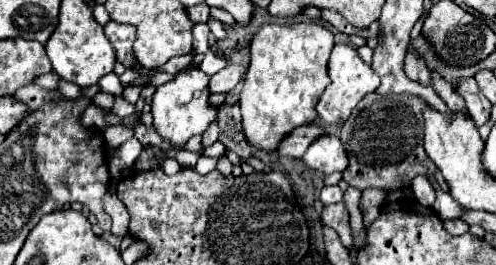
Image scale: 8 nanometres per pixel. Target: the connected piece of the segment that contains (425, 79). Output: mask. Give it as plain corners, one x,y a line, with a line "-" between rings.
411,51
407,53
407,59
405,59
405,73
411,81
417,81
421,85
431,85
431,75
429,75
425,63

